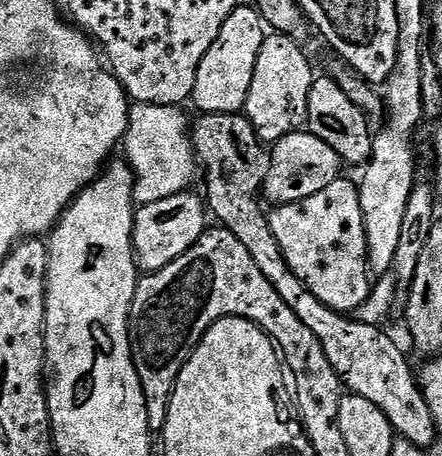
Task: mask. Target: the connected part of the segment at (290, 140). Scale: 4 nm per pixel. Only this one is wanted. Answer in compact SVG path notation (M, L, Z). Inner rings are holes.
M309 131L284 135L284 139L273 142L269 155L270 166L264 186L264 197L267 202L270 200L271 206L274 207L308 199L312 195L324 191L324 187L332 187L332 183L336 183L343 176L344 162L340 159L340 155L336 155L336 151L332 151L332 147L328 147L328 143L324 143L324 139L316 139L316 135L312 135Z

